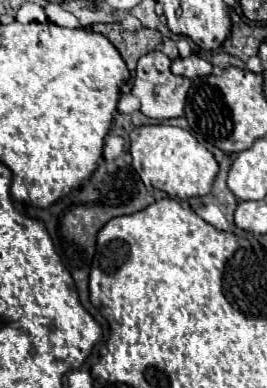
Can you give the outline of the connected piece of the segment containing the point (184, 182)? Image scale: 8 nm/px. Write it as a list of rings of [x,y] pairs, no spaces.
[[[165,124],[139,126],[129,134],[129,142],[129,152],[133,156],[131,164],[145,186],[153,186],[177,198],[205,196],[211,190],[219,166],[213,154],[187,130]]]

